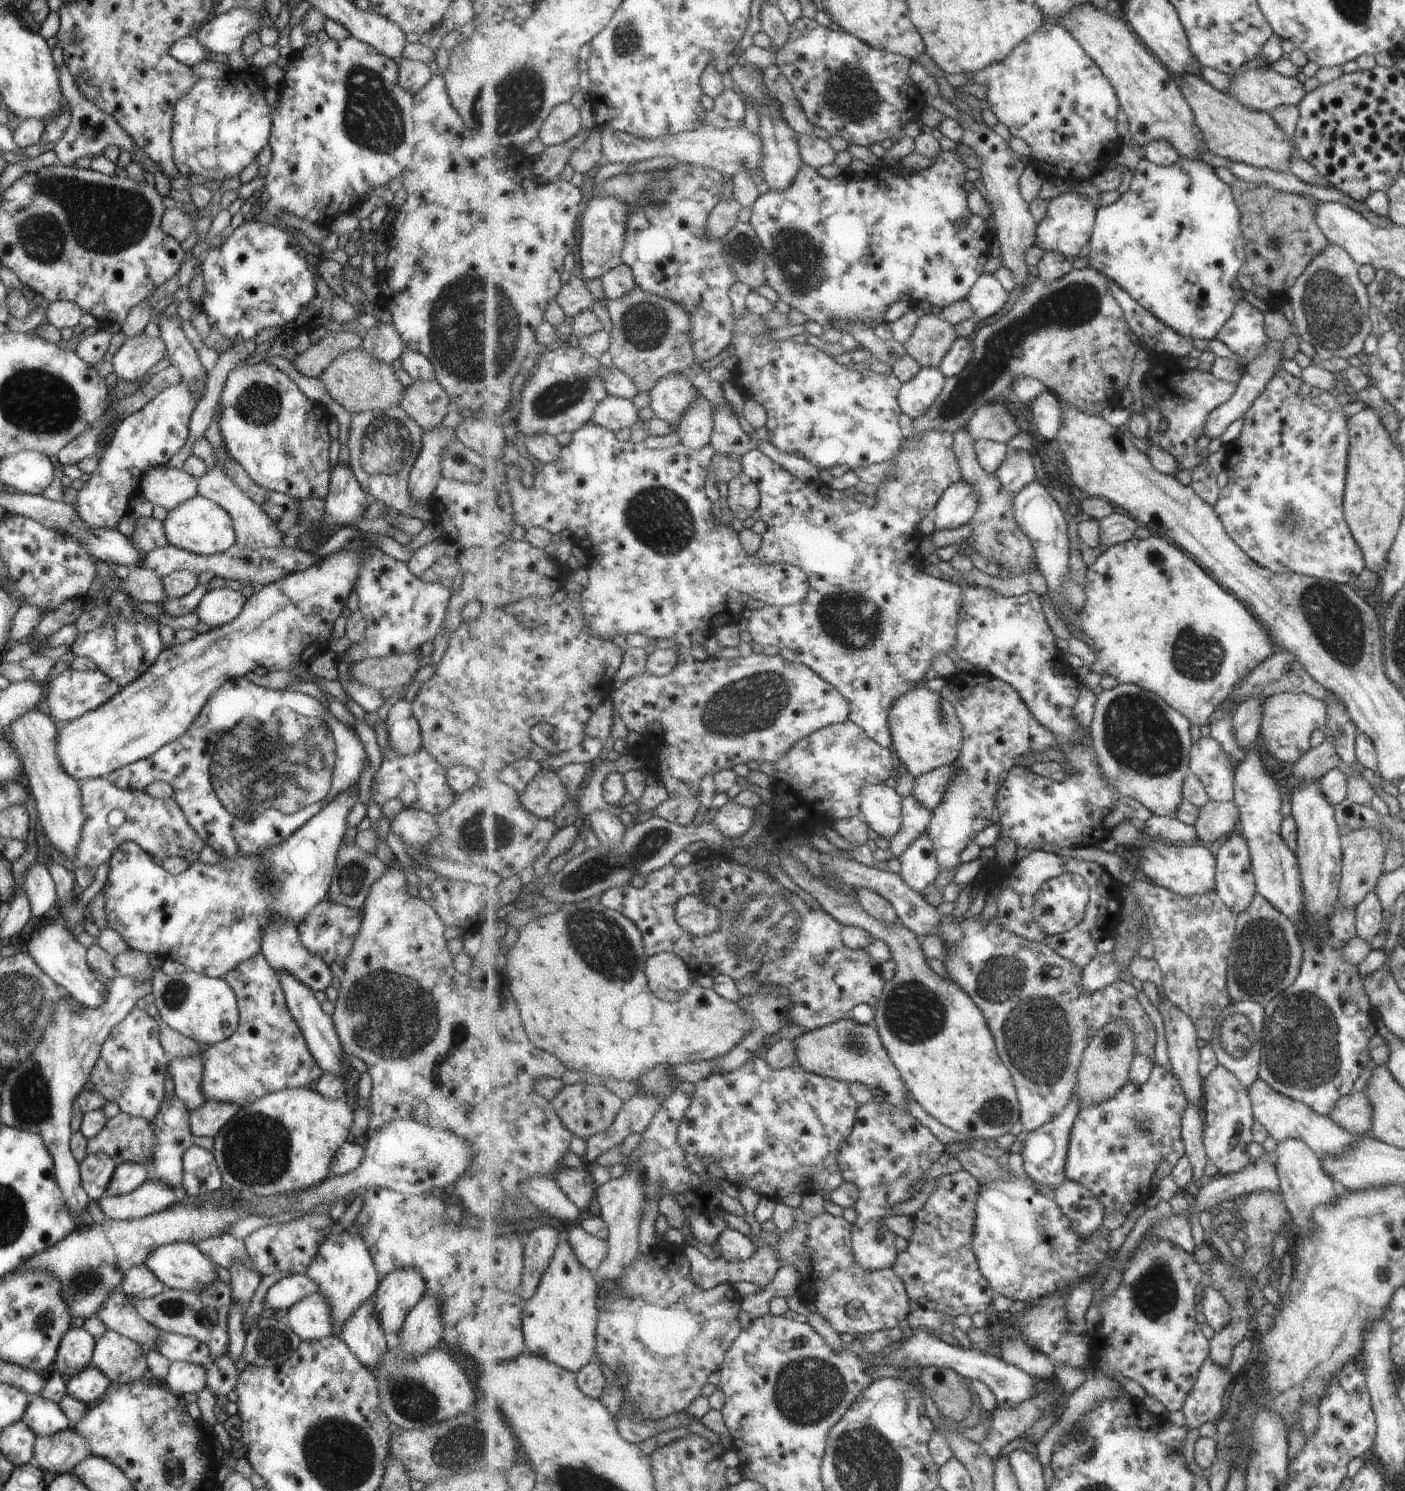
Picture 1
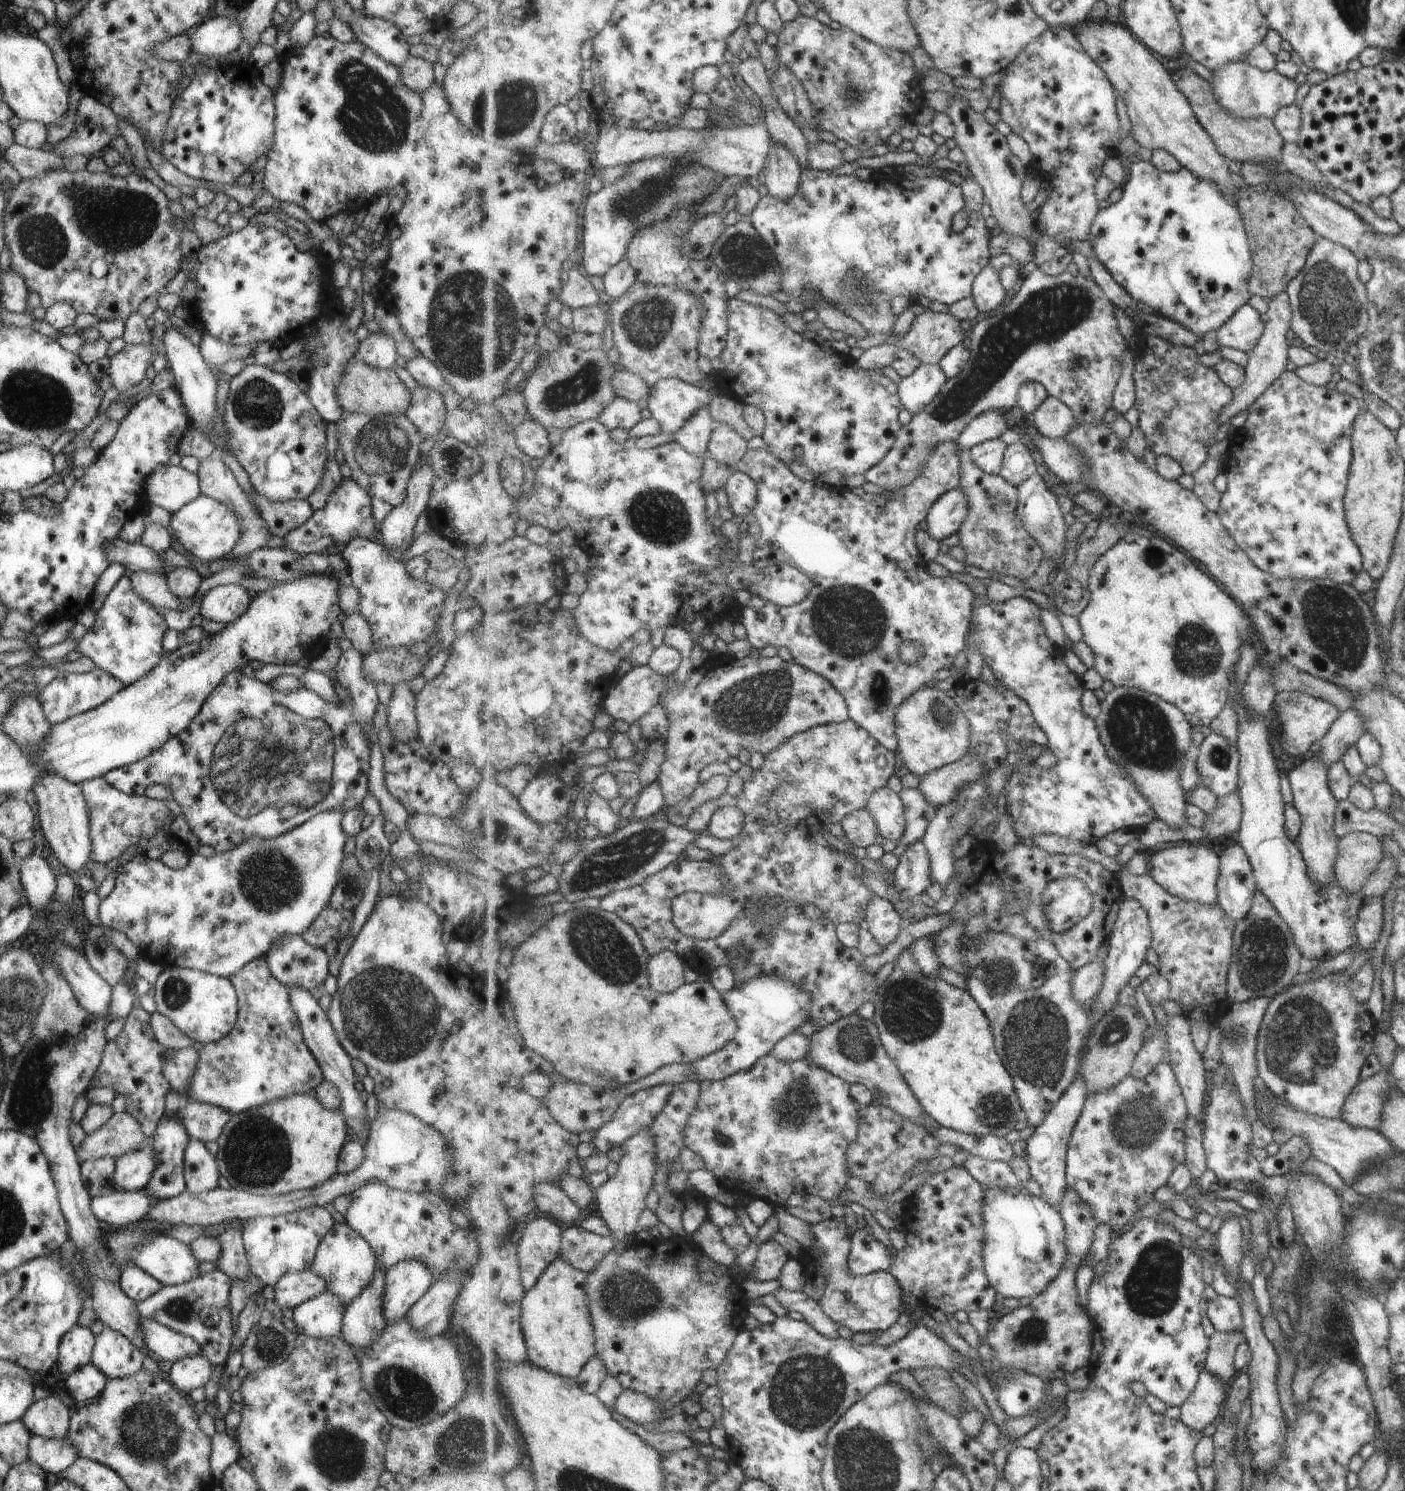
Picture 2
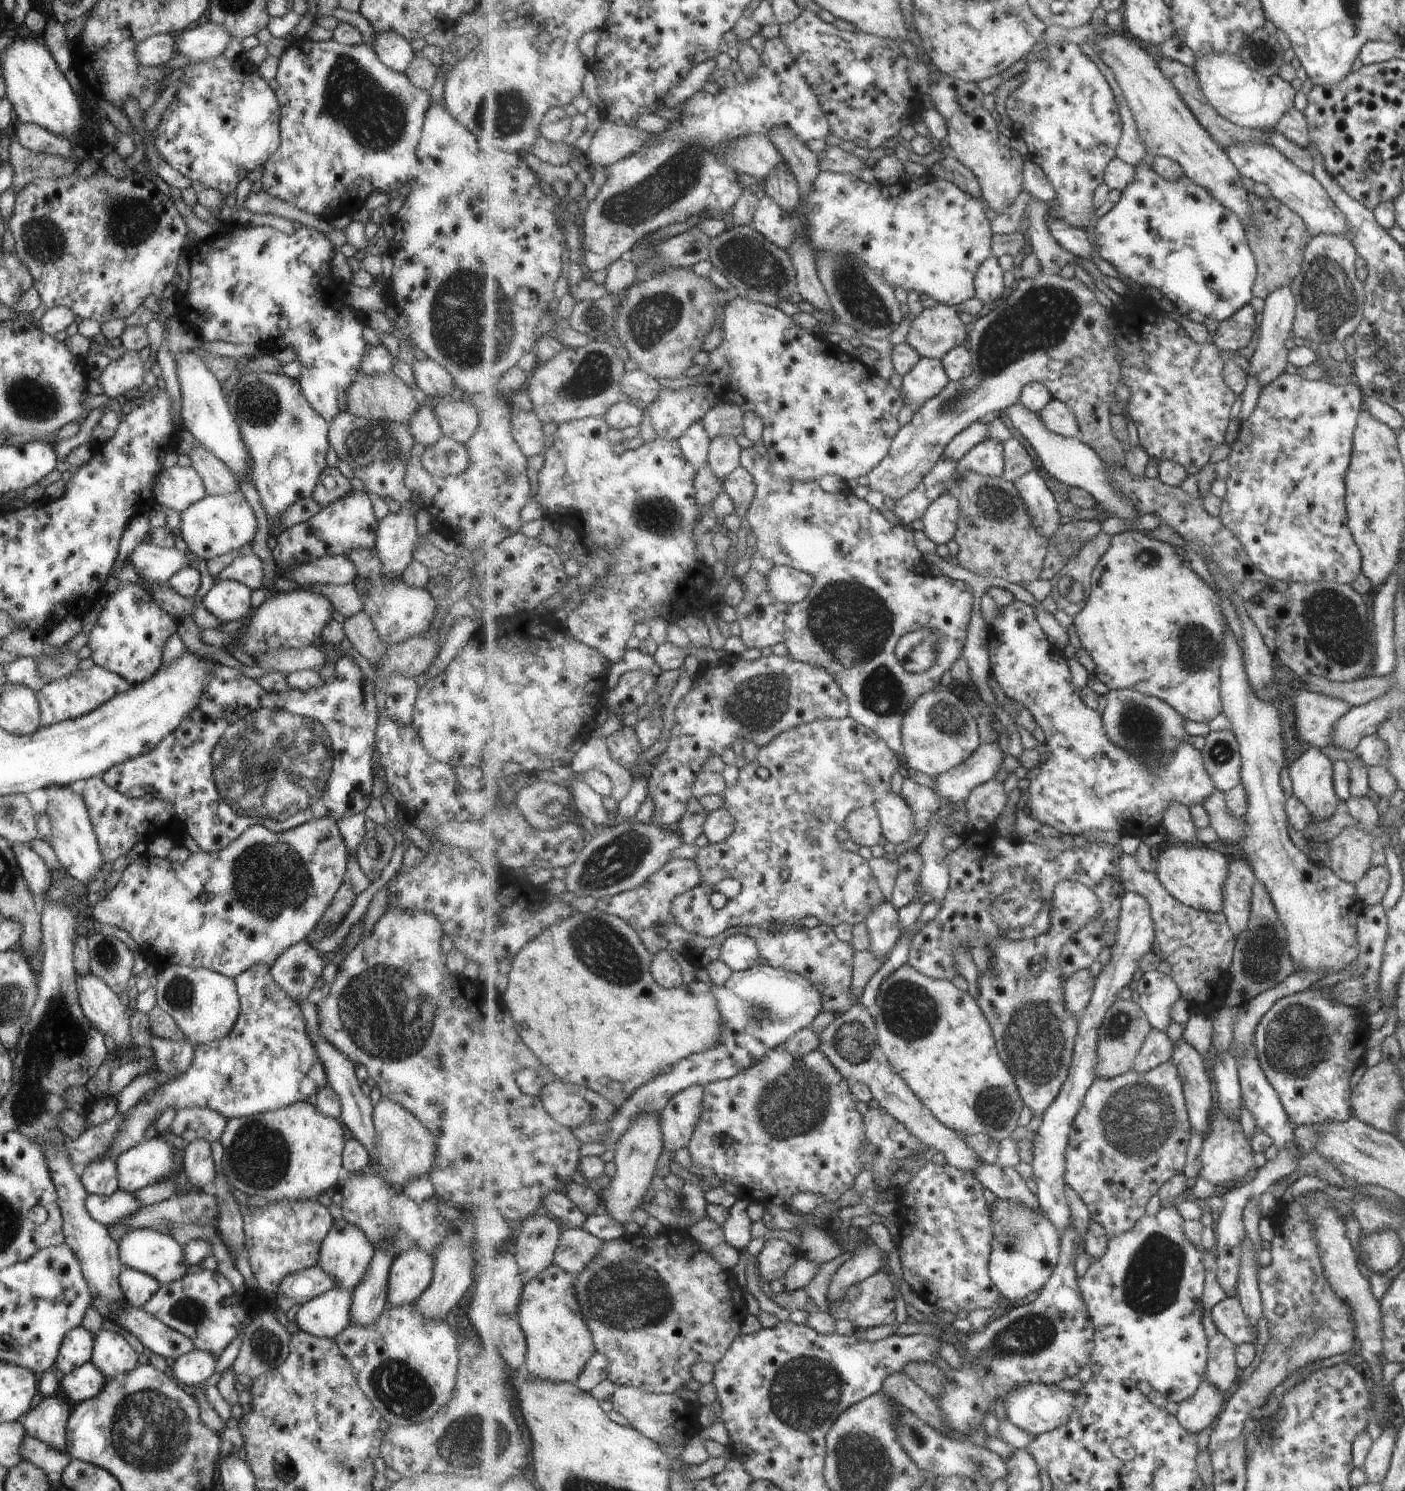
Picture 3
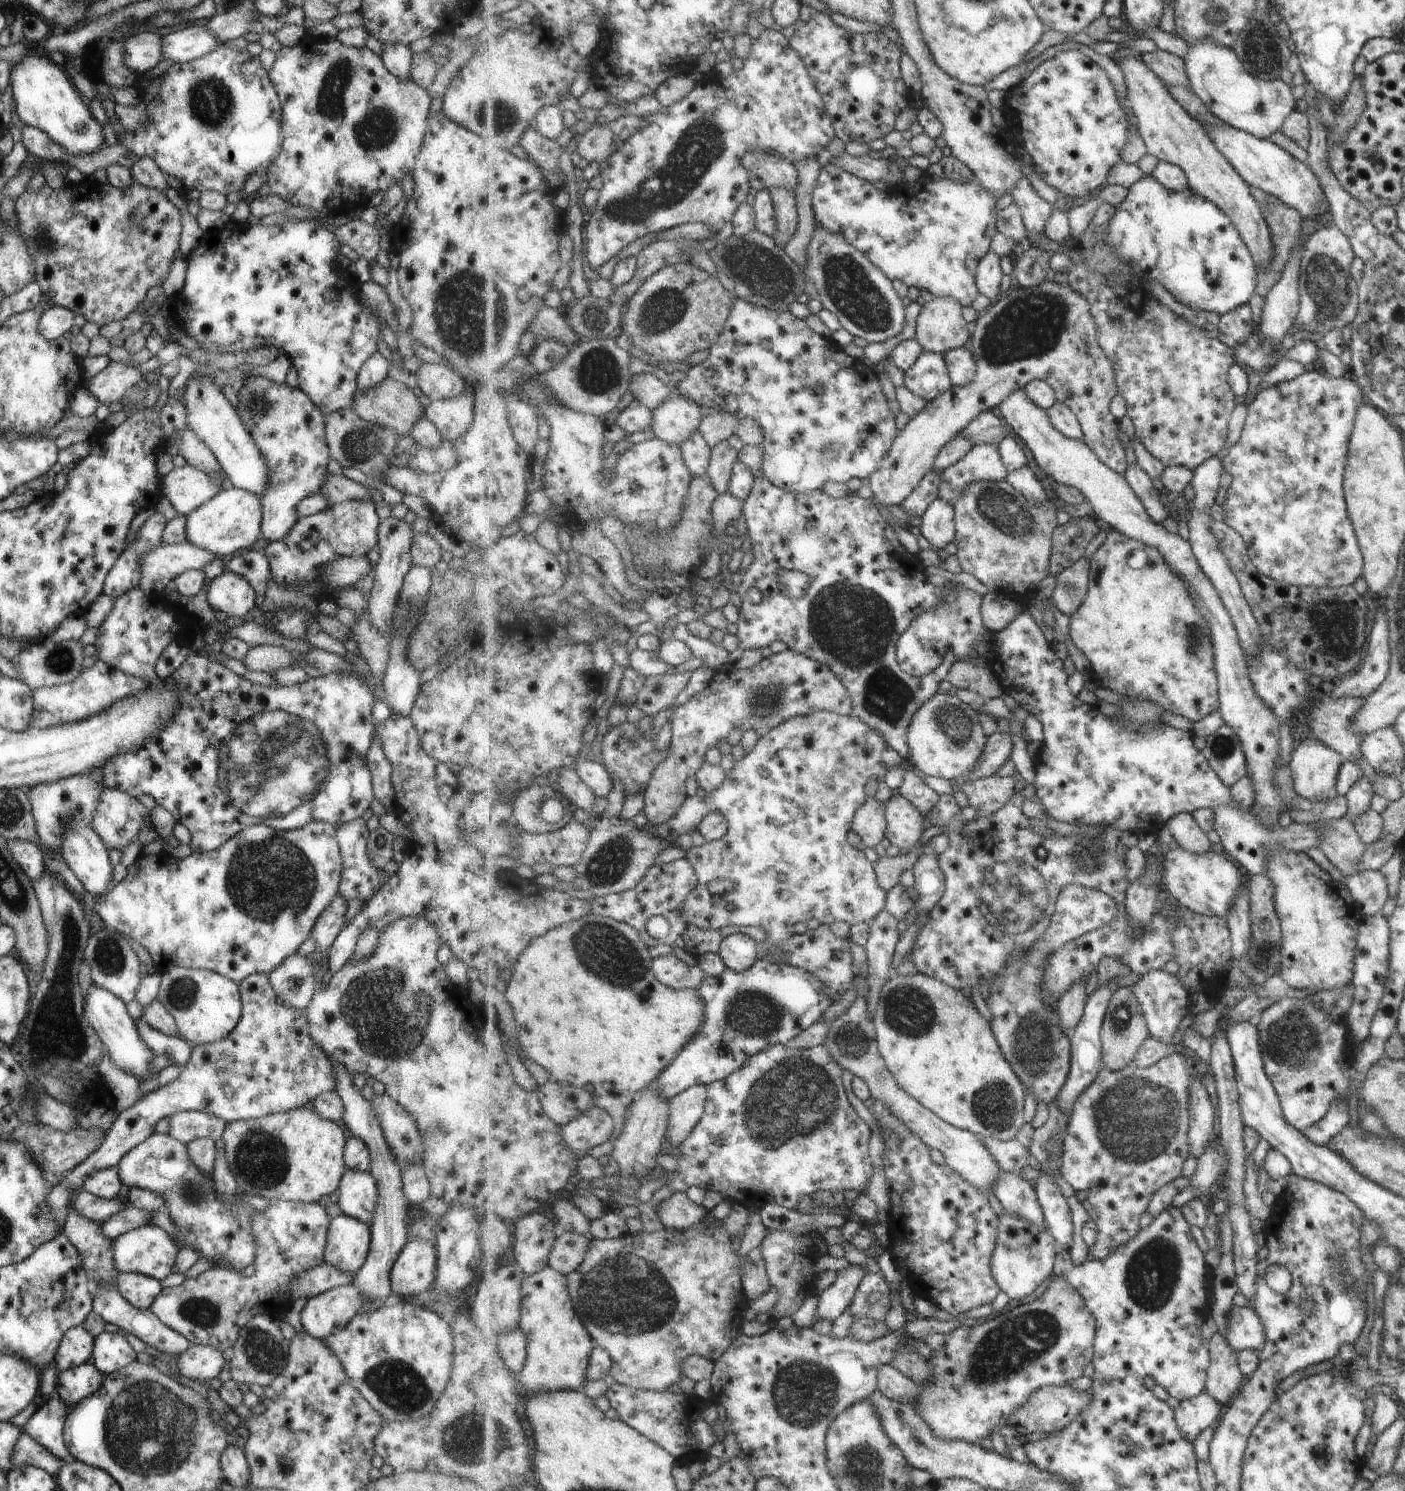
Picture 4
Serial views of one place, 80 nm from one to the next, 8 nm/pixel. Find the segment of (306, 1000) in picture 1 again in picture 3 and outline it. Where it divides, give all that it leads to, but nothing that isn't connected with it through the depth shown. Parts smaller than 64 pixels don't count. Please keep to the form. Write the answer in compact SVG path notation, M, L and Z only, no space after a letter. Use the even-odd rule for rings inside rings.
M301 1001L298 1004L301 1014L304 1018L304 1027L308 1034L308 1039L315 1049L321 1064L325 1069L326 1084L329 1085L339 1097L340 1100L340 1122L347 1126L353 1138L357 1139L367 1150L369 1156L374 1151L374 1126L372 1123L372 1106L369 1103L369 1097L365 1096L359 1089L360 1082L353 1073L354 1064L345 1056L343 1052L333 1048L323 1035L318 1031L318 1016L314 1004L308 1001Z

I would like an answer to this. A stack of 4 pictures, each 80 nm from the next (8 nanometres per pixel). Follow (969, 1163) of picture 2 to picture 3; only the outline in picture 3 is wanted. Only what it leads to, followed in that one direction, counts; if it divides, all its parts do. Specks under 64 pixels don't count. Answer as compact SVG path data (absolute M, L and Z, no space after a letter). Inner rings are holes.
M985 1161L978 1166L974 1177L999 1199L1015 1201L1034 1211L1041 1211L1040 1200L1027 1186L1016 1167L1003 1167Z

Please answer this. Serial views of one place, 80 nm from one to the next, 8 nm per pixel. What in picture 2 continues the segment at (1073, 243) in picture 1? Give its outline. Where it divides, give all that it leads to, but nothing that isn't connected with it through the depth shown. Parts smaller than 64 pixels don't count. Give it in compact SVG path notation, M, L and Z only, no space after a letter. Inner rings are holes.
M1051 27L1047 29L1039 38L1029 43L1021 56L1014 60L1013 64L1010 64L1004 71L1002 81L997 86L998 108L999 114L1001 114L1001 120L1003 120L1012 130L1012 134L1019 135L1030 145L1031 153L1033 156L1037 156L1041 160L1041 170L1047 170L1049 174L1055 174L1051 184L1051 194L1049 198L1039 205L1039 213L1036 214L1038 232L1043 235L1048 234L1053 240L1056 240L1060 245L1069 249L1070 243L1081 243L1082 241L1089 241L1092 228L1094 226L1094 220L1098 218L1099 214L1099 202L1097 202L1097 196L1095 196L1095 184L1097 180L1104 175L1103 167L1110 158L1120 156L1120 141L1121 138L1121 124L1119 124L1119 116L1117 116L1117 92L1114 84L1110 81L1110 77L1107 73L1089 56L1086 48L1081 44L1077 34L1069 28Z

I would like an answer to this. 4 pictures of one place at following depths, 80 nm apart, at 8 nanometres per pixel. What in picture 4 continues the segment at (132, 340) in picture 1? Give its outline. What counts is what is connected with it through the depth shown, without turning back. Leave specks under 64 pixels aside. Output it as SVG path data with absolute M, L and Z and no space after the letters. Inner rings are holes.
M111 360L100 372L88 379L87 389L99 400L100 404L108 406L115 401L124 401L129 388L135 388L142 380L142 375L135 364Z

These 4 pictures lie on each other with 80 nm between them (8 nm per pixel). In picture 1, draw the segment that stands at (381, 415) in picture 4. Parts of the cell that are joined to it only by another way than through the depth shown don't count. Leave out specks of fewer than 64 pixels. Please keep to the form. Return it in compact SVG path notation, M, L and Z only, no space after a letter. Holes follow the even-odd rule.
M360 346L338 354L321 371L318 379L324 384L329 396L351 415L365 410L381 412L391 405L397 405L403 390L391 366L374 359Z

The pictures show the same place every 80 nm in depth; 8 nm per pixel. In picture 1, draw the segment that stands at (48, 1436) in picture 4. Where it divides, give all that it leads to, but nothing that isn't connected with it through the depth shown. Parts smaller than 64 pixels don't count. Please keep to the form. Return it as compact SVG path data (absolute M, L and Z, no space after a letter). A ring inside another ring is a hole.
M40 1396L30 1398L20 1418L37 1437L52 1435L69 1426L57 1403Z

